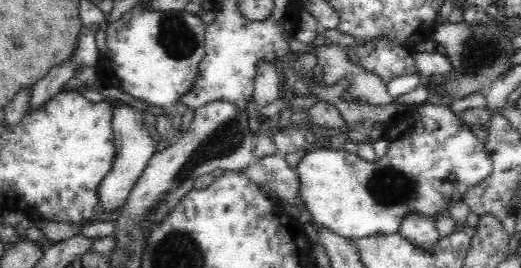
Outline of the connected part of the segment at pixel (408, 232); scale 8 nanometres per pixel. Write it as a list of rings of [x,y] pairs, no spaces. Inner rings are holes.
[[[409,215],[402,222],[398,233],[412,246],[422,250],[434,250],[440,242],[440,235],[435,224],[430,219],[418,217],[418,215]]]

